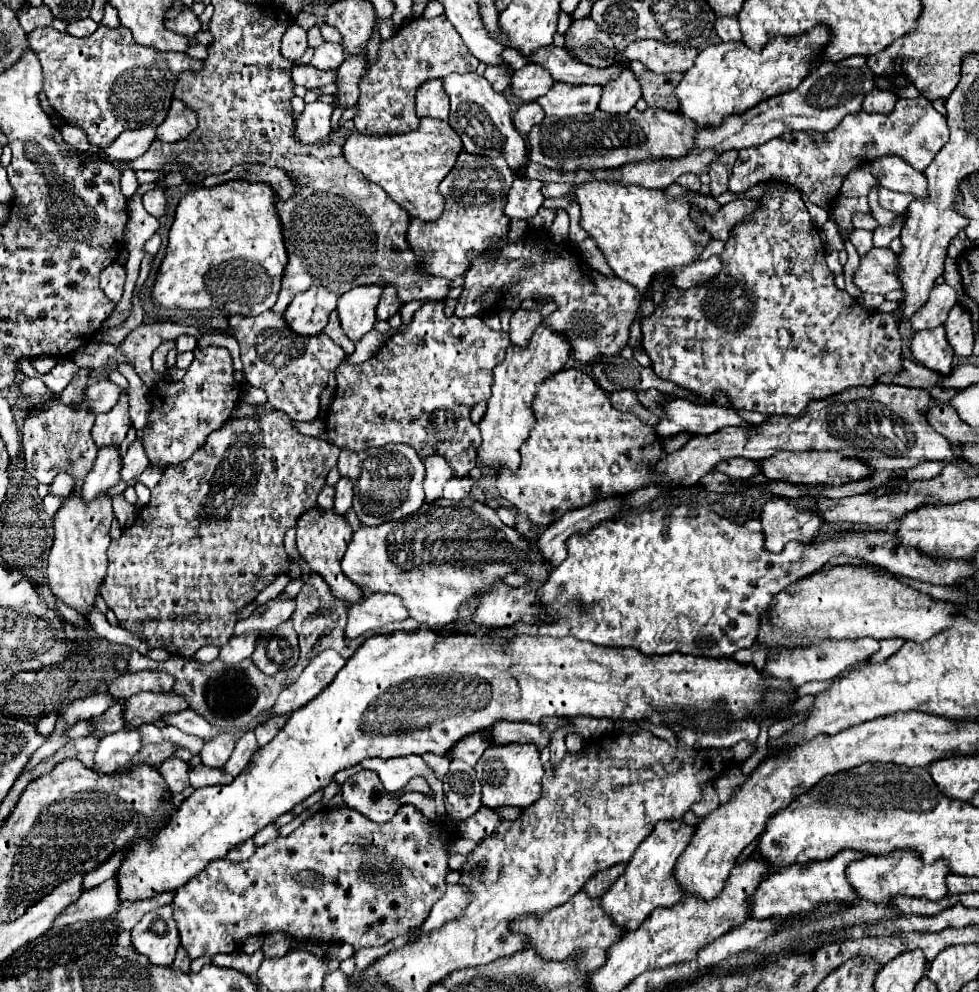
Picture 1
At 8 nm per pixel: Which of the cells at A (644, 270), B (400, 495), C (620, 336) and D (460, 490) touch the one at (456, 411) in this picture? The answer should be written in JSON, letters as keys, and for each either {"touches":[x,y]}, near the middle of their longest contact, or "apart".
{"A":"apart","B":{"touches":[415,450]},"C":{"touches":[467,316]},"D":{"touches":[459,477]}}

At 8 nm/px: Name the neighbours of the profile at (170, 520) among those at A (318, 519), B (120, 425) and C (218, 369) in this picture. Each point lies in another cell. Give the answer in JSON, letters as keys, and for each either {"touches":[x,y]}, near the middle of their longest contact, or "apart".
{"A":{"touches":[303,513]},"B":"apart","C":{"touches":[198,448]}}

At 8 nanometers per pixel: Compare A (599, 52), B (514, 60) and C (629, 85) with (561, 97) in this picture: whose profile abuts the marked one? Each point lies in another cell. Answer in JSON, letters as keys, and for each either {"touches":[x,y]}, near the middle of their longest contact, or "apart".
{"A":"apart","B":"apart","C":{"touches":[601,96]}}

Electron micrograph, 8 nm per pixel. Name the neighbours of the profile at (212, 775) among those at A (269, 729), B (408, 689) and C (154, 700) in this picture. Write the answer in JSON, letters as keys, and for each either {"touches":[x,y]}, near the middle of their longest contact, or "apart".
{"A":"apart","B":{"touches":[215,785]},"C":"apart"}

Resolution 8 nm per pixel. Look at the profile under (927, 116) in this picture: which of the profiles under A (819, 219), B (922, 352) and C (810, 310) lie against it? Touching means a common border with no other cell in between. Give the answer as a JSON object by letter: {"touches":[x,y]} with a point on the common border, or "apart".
{"A":{"touches":[813,202]},"B":"apart","C":{"touches":[772,179]}}

